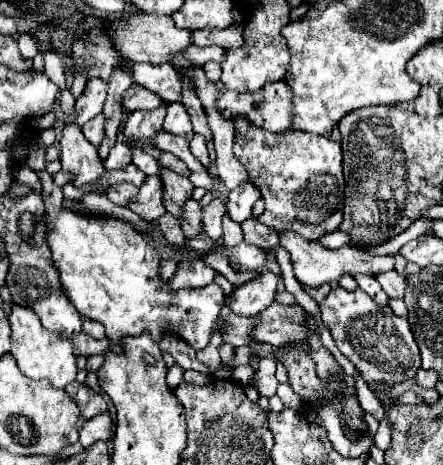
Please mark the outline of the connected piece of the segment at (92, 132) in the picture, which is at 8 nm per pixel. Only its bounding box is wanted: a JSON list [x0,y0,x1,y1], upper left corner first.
[82,113,104,147]

